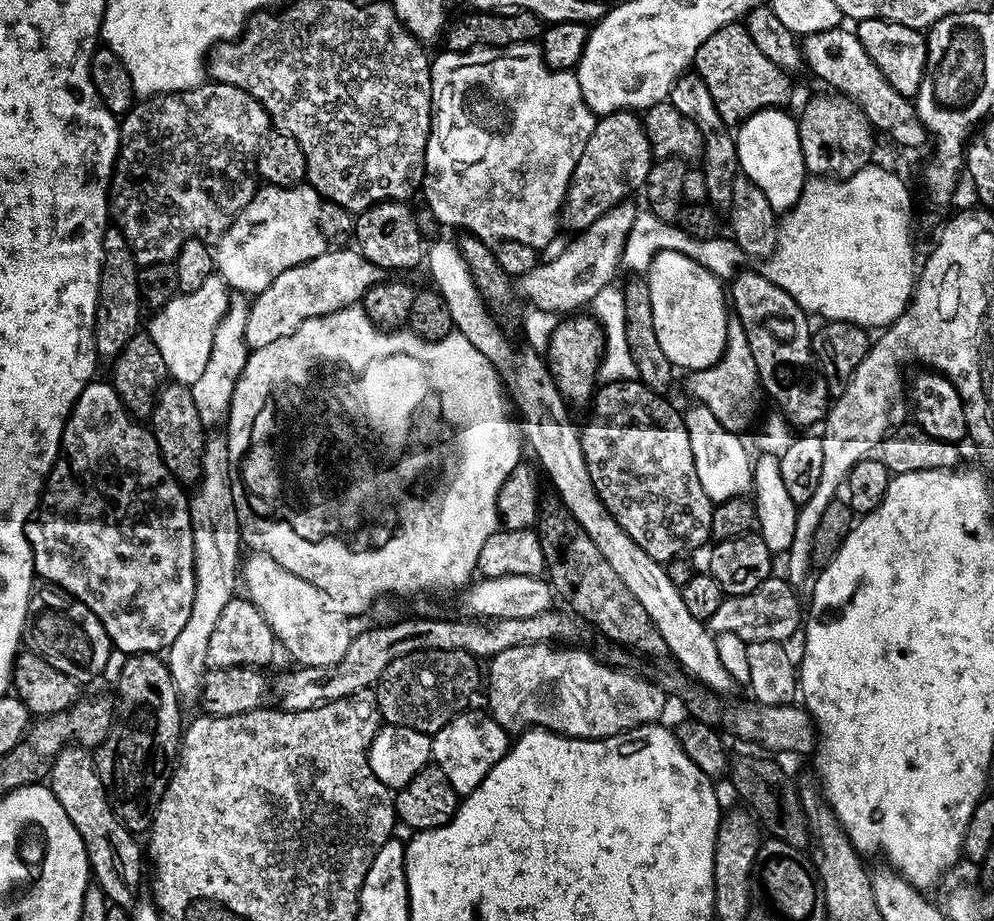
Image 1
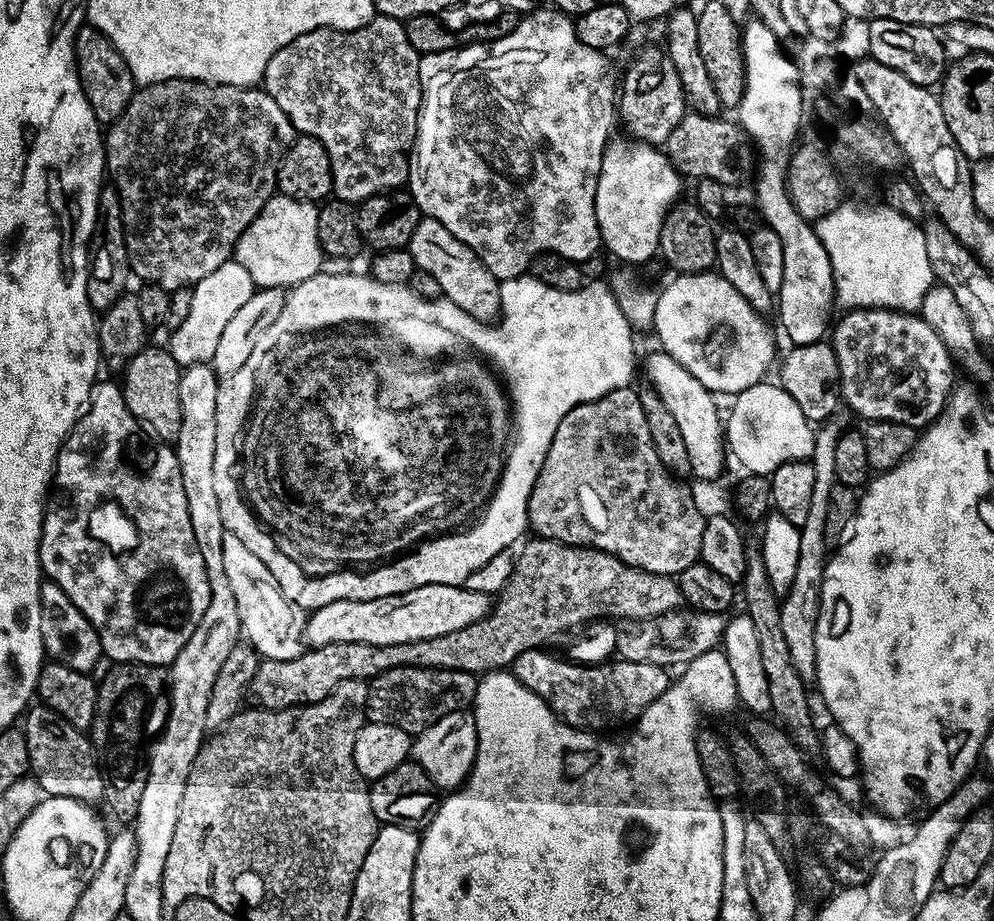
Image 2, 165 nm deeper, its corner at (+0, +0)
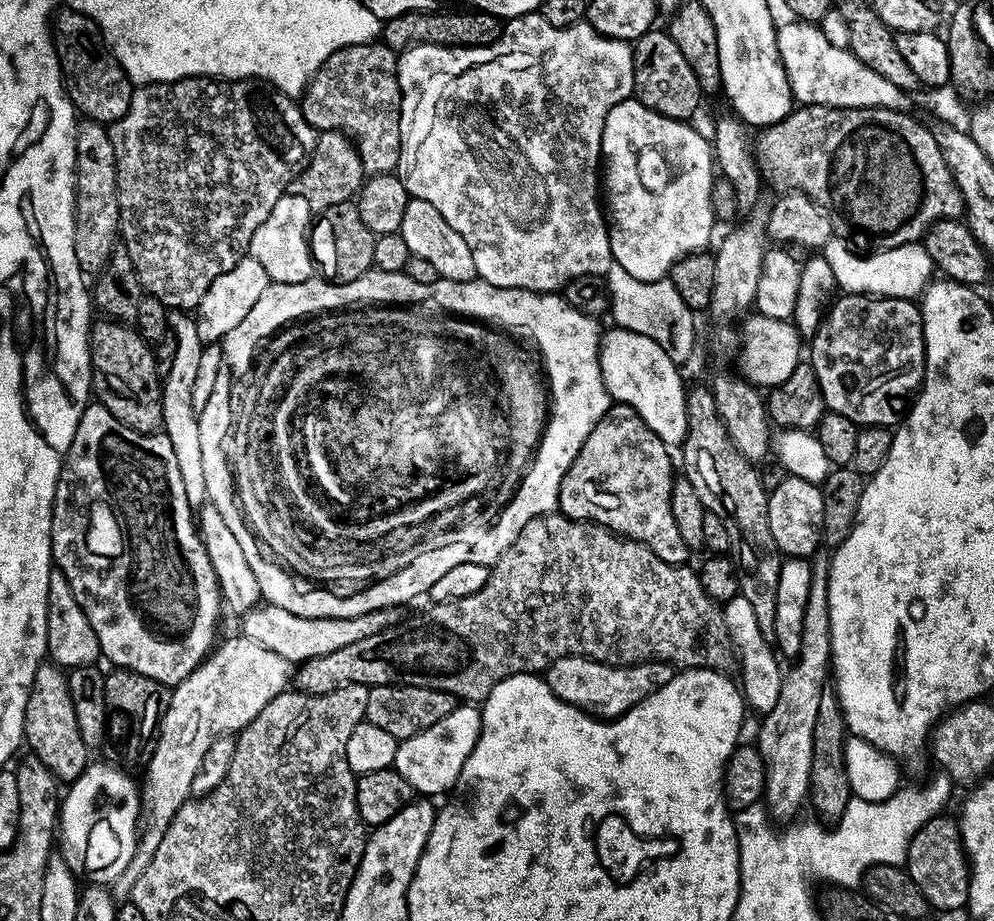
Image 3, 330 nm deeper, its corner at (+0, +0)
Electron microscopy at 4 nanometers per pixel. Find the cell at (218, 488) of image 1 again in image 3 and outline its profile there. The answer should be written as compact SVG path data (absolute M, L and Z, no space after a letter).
M176 310L170 316L170 332L177 340L174 366L170 374L162 380L162 414L164 415L163 435L170 438L170 446L174 446L174 458L178 458L178 470L182 474L182 487L186 490L186 498L194 510L204 507L208 499L206 490L206 474L202 474L202 447L199 437L200 417L191 405L194 380L198 373L198 362L201 361L205 341L198 338L196 321L191 315Z

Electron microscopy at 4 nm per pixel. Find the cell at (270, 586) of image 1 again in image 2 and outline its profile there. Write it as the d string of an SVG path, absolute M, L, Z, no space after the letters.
M225 531L222 538L222 562L226 566L226 578L232 580L230 586L234 590L234 602L238 602L243 639L266 660L289 660L301 656L306 650L304 630L308 625L307 611L282 594L274 574L266 570L258 554L252 553L230 531Z

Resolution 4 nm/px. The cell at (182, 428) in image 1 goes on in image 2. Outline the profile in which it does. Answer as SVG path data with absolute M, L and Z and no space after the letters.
M146 346L133 360L127 361L122 379L124 401L134 418L150 429L160 442L175 442L182 430L182 402L180 401L180 374L182 366L167 347Z

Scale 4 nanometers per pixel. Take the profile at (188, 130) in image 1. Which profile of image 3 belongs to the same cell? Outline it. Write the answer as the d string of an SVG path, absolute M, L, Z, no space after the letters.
M188 76L185 80L170 80L167 84L145 84L137 87L130 98L130 110L121 120L108 128L108 136L114 146L116 159L116 177L118 178L118 206L120 207L120 235L122 247L130 254L130 262L134 262L134 271L140 279L140 286L147 295L158 298L169 310L196 310L200 307L200 299L210 290L214 278L234 270L240 260L248 256L250 238L254 238L254 230L270 218L270 210L274 210L274 202L282 198L293 187L316 145L317 129L306 122L304 112L293 97L279 92L267 82L255 78L246 80L230 80L211 76Z

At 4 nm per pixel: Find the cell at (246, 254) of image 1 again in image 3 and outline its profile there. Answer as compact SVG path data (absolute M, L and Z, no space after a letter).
M285 194L274 202L274 210L270 210L270 218L254 230L254 238L250 238L248 256L262 265L268 279L274 283L305 282L314 276L312 250L310 247L310 225L313 223L312 207L298 194Z

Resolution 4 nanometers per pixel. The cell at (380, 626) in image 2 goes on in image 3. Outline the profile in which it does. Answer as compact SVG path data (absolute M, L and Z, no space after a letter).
M265 603L263 606L249 608L243 613L243 635L249 636L258 646L266 646L266 650L274 650L282 659L289 662L303 662L330 654L334 650L342 650L342 646L350 646L350 642L358 642L362 638L370 638L370 634L378 634L383 628L393 627L397 623L397 609L380 608L377 612L367 612L354 618L342 618L331 620L330 618L318 618L307 620L301 616L290 614L290 610L282 610L278 606Z

